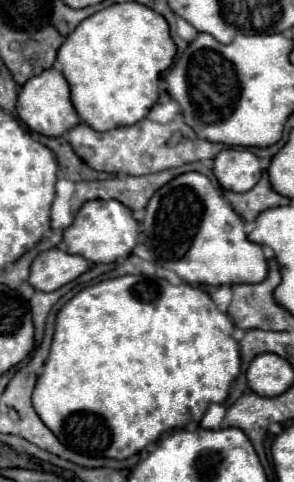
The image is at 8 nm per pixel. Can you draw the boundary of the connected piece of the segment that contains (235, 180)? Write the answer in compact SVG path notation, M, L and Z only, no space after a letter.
M227 148L215 156L213 172L219 184L231 192L247 192L261 178L259 158L249 150Z

